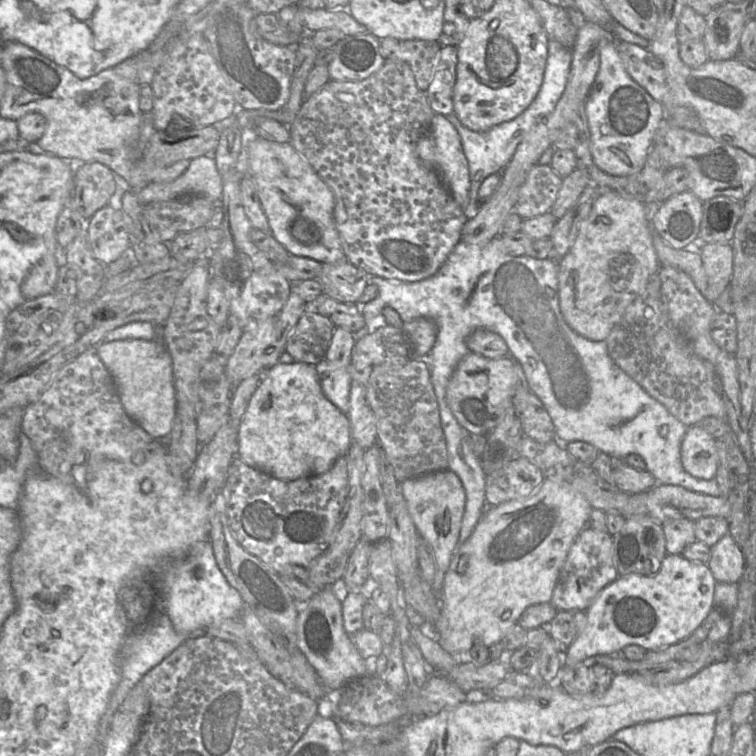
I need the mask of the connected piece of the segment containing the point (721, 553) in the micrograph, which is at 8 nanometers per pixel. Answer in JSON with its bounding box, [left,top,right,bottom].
[707,534,745,584]

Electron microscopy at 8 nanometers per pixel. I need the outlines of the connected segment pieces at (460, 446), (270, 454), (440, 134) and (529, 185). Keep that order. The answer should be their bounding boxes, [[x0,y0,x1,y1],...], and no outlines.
[[354,236,721,550],[238,362,351,481],[416,113,471,213],[513,165,562,219]]

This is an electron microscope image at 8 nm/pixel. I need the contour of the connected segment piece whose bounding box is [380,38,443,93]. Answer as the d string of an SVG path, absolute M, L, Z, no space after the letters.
M385 38L380 40L382 57L399 60L409 65L419 90L426 93L433 78L442 45L438 41L397 40Z

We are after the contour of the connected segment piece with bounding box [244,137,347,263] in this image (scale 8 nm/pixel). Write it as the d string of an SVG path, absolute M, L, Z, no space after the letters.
M259 137L250 139L245 146L244 167L254 178L270 232L291 255L312 258L320 263L347 261L334 219L334 194L309 162L290 143L271 142Z

